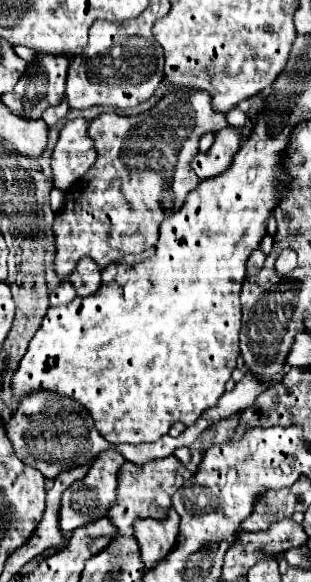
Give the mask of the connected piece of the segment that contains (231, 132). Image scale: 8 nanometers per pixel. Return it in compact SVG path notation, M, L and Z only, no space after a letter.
M225 127L217 131L211 149L207 153L197 153L195 159L191 161L193 171L199 175L199 179L207 179L223 173L233 161L233 155L237 153L239 145L241 145L239 129Z

